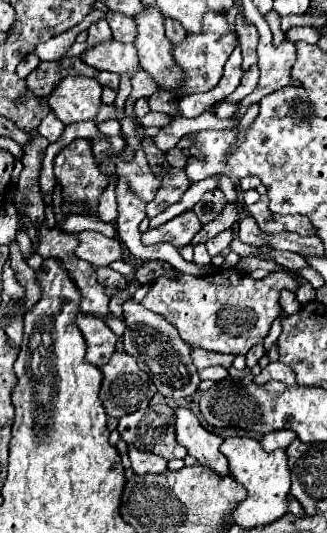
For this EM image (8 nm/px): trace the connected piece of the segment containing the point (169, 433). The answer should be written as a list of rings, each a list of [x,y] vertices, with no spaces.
[[[152,403],[148,409],[138,409],[136,413],[122,417],[118,433],[128,445],[160,455],[168,461],[186,457],[186,449],[176,441],[174,411],[168,405]]]

